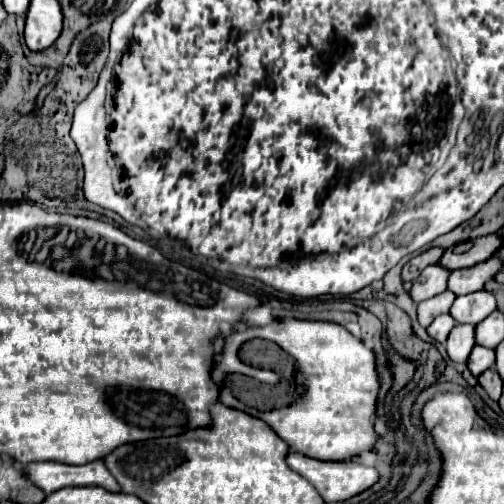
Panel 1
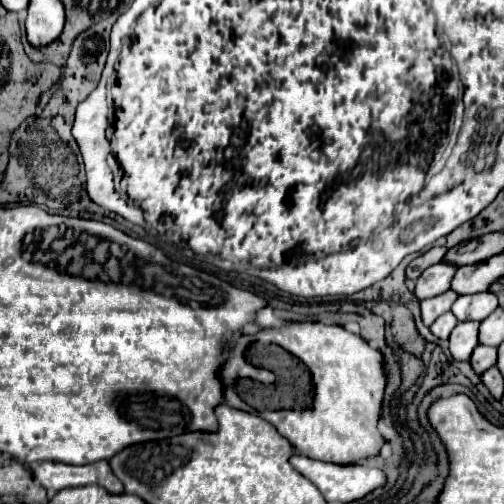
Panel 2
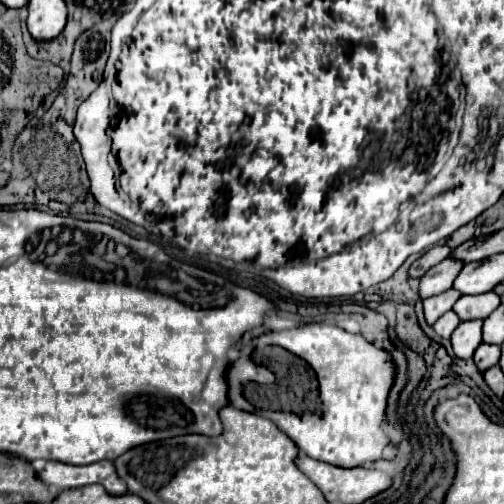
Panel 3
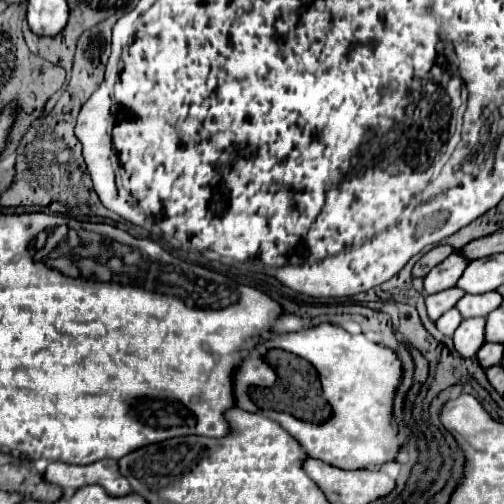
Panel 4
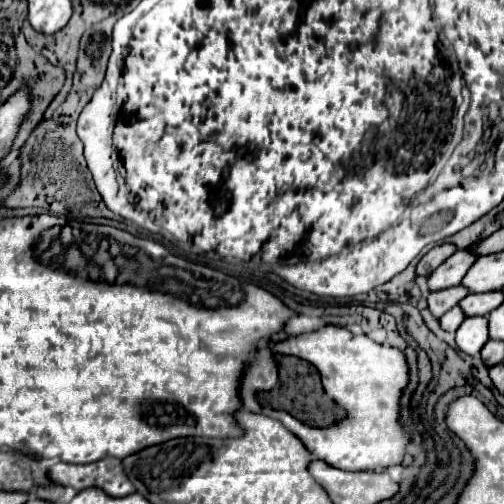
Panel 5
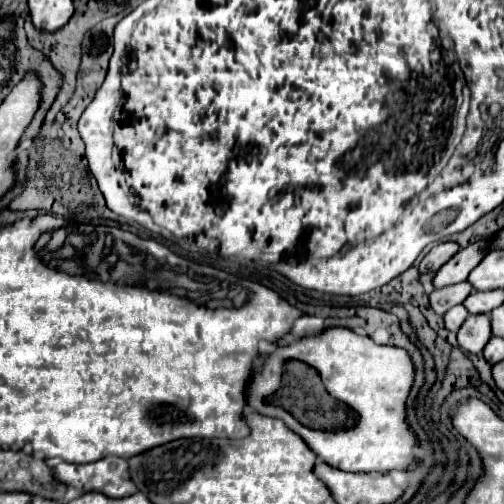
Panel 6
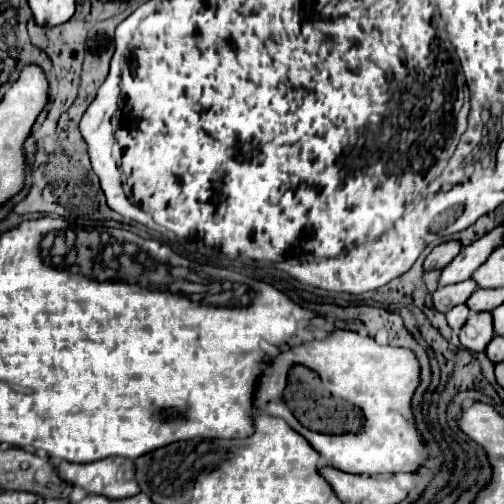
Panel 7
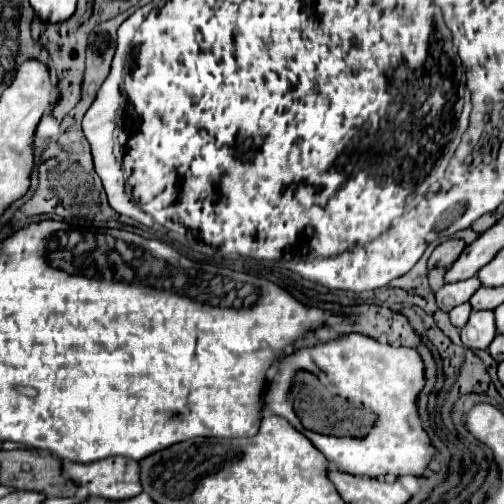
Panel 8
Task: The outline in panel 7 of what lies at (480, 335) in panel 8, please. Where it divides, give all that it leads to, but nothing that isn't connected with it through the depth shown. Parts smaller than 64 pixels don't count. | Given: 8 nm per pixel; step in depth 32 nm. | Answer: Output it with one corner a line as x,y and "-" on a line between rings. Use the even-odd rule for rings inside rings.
472,312
458,334
462,348
470,352
482,352
492,340
492,336
494,336
494,330
492,330
490,312

